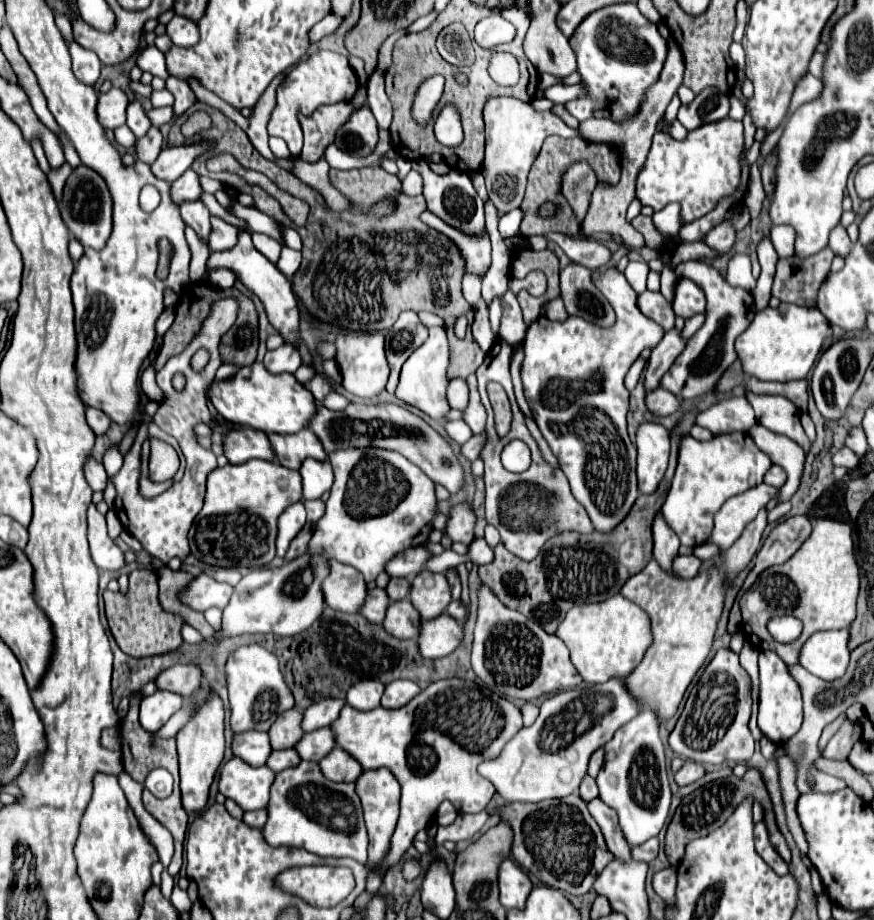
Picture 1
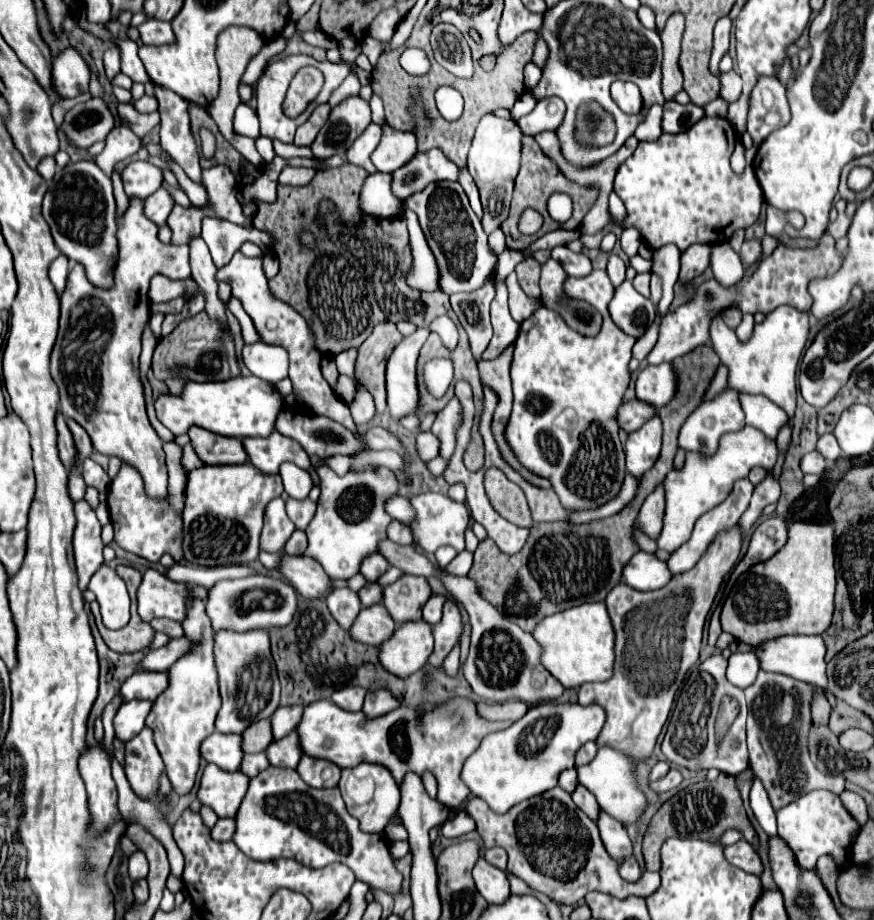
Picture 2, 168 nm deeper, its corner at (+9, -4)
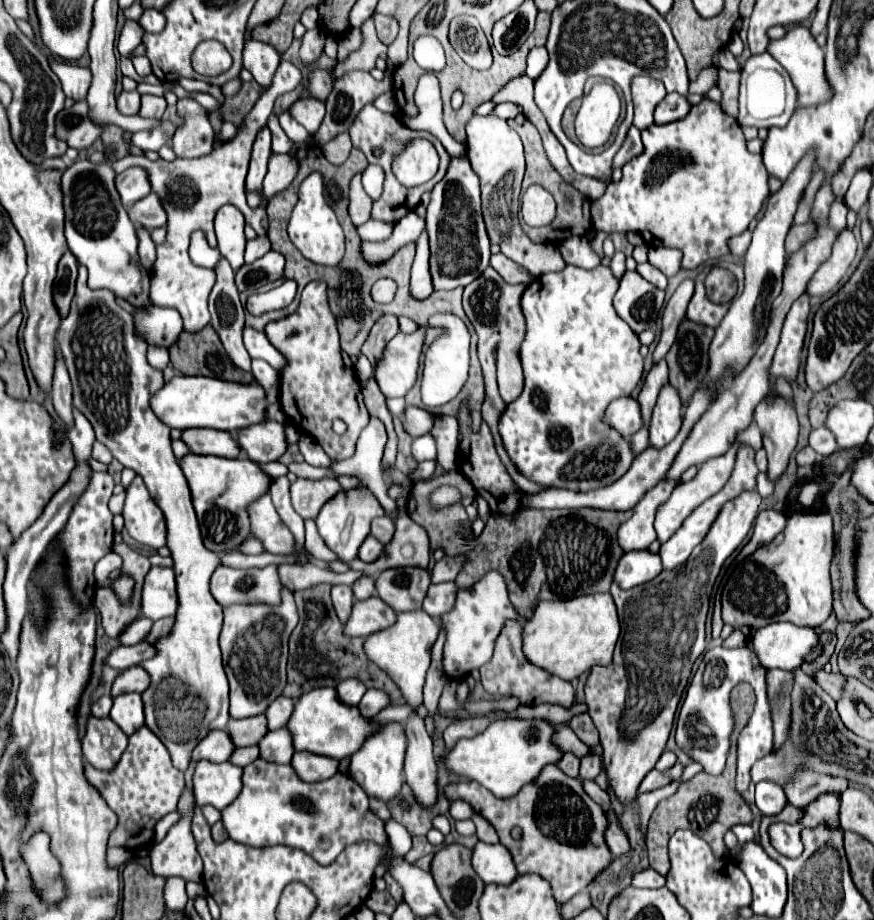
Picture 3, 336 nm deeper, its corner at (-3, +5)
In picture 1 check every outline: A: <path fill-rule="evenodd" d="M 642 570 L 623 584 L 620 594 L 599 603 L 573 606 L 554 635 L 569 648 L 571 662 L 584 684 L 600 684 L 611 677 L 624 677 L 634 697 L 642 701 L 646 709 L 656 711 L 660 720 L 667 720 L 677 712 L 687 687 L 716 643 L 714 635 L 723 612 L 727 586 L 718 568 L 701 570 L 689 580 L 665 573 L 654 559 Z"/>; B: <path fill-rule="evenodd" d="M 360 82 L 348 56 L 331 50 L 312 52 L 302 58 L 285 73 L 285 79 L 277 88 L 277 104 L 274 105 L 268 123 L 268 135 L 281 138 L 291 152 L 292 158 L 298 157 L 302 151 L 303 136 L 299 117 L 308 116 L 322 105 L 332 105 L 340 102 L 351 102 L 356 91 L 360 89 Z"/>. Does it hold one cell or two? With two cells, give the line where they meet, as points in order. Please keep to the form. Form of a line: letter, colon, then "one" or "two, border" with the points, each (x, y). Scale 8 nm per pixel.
A: two, border (619, 594), (635, 602), (648, 615), (652, 633), (651, 642), (644, 655), (625, 678)
B: one

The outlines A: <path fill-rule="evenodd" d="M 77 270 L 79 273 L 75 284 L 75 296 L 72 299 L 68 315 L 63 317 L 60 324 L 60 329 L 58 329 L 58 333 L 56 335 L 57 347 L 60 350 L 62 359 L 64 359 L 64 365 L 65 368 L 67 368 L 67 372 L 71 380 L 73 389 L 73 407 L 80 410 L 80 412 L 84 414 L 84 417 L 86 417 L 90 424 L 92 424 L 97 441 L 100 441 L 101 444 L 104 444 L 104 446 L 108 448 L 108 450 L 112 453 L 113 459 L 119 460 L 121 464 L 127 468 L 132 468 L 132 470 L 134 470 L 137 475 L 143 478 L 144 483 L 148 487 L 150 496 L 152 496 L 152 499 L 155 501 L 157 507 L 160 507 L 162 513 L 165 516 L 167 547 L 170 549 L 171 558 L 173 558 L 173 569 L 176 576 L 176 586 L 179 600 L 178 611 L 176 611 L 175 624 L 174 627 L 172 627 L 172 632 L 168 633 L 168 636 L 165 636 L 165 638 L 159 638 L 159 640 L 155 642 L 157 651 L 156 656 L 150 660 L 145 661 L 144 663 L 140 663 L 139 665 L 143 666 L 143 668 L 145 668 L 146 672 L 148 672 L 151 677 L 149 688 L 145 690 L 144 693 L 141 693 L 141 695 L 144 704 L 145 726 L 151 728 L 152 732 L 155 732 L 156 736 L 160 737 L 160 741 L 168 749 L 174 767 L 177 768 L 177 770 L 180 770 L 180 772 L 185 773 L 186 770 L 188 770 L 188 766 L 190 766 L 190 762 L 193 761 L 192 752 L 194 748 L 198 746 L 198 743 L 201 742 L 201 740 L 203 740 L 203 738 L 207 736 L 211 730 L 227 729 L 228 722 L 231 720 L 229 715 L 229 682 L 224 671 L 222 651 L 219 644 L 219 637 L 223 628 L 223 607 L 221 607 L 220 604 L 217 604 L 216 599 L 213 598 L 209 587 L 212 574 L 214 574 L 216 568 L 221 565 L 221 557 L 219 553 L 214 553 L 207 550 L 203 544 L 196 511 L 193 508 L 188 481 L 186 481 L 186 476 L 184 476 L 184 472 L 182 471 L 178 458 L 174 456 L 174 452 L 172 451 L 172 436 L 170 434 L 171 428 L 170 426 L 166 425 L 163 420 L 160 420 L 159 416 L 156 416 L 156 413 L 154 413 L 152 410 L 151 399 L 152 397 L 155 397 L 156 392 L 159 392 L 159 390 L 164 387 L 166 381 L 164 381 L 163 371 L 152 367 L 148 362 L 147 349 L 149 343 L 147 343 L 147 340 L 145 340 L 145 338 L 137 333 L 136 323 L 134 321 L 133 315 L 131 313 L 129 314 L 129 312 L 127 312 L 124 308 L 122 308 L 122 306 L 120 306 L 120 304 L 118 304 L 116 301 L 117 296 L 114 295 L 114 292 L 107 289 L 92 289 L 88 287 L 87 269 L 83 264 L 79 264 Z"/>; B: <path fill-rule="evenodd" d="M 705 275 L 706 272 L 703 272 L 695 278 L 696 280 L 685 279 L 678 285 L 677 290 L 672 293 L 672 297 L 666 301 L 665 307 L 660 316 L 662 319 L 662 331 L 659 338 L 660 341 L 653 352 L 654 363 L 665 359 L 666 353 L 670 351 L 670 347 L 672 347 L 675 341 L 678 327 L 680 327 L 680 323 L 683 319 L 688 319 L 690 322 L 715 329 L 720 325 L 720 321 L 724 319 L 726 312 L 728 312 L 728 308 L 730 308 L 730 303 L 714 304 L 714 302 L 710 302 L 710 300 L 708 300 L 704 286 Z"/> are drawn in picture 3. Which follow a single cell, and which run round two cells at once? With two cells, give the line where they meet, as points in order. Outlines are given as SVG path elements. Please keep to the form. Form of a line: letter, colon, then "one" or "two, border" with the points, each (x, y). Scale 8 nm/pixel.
A: one
B: two, border (695, 280), (694, 291), (684, 312), (685, 318)

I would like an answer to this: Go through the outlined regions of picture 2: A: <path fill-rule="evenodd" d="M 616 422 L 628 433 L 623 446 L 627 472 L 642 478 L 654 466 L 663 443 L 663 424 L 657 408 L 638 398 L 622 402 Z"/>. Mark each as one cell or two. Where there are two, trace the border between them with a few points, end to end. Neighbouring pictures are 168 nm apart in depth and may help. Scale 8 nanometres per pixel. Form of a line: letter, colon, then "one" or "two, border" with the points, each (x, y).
A: two, border (656, 414), (652, 415), (637, 429), (628, 434)

